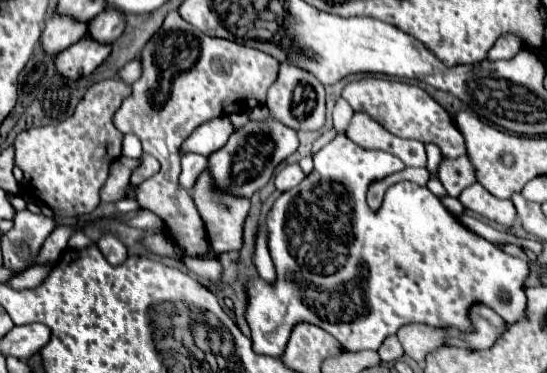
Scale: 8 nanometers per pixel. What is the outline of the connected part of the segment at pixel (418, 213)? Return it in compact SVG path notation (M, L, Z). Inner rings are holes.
M336 135L328 145L314 153L314 169L304 183L282 193L268 217L268 247L276 267L276 281L266 283L260 277L246 281L246 321L252 331L254 351L280 357L292 329L298 323L312 323L328 331L346 351L378 351L382 341L400 327L422 323L430 327L450 327L460 333L472 331L468 311L476 303L494 309L506 323L518 323L526 311L524 281L530 275L528 261L512 257L480 235L464 227L428 187L400 181L386 191L380 211L370 211L366 191L370 183L402 171L404 163L388 151L364 149L346 135ZM500 291L510 293L508 303L500 303Z

